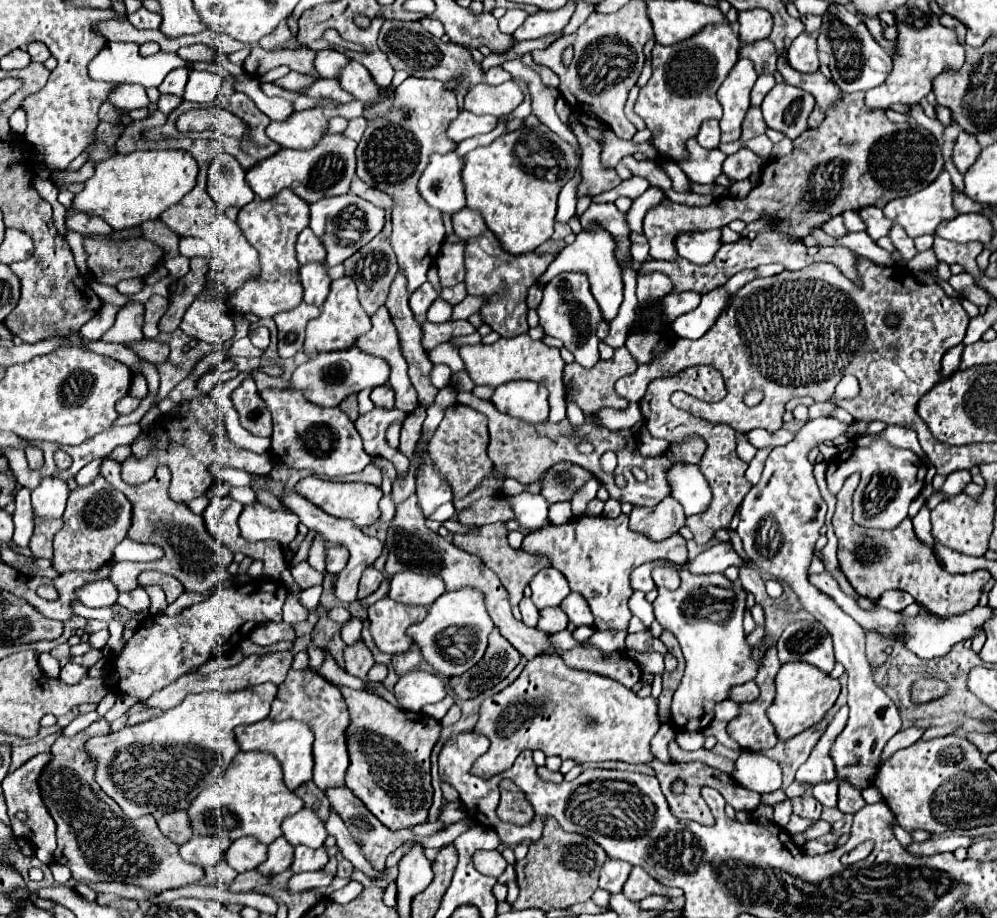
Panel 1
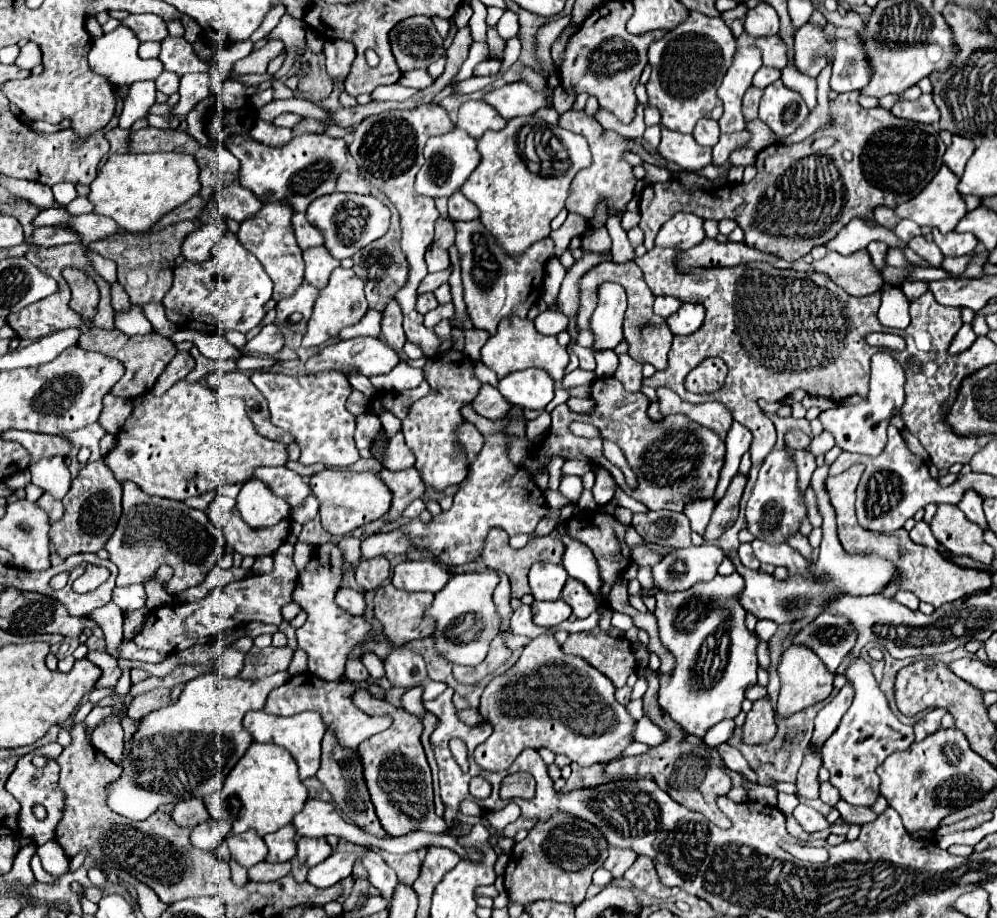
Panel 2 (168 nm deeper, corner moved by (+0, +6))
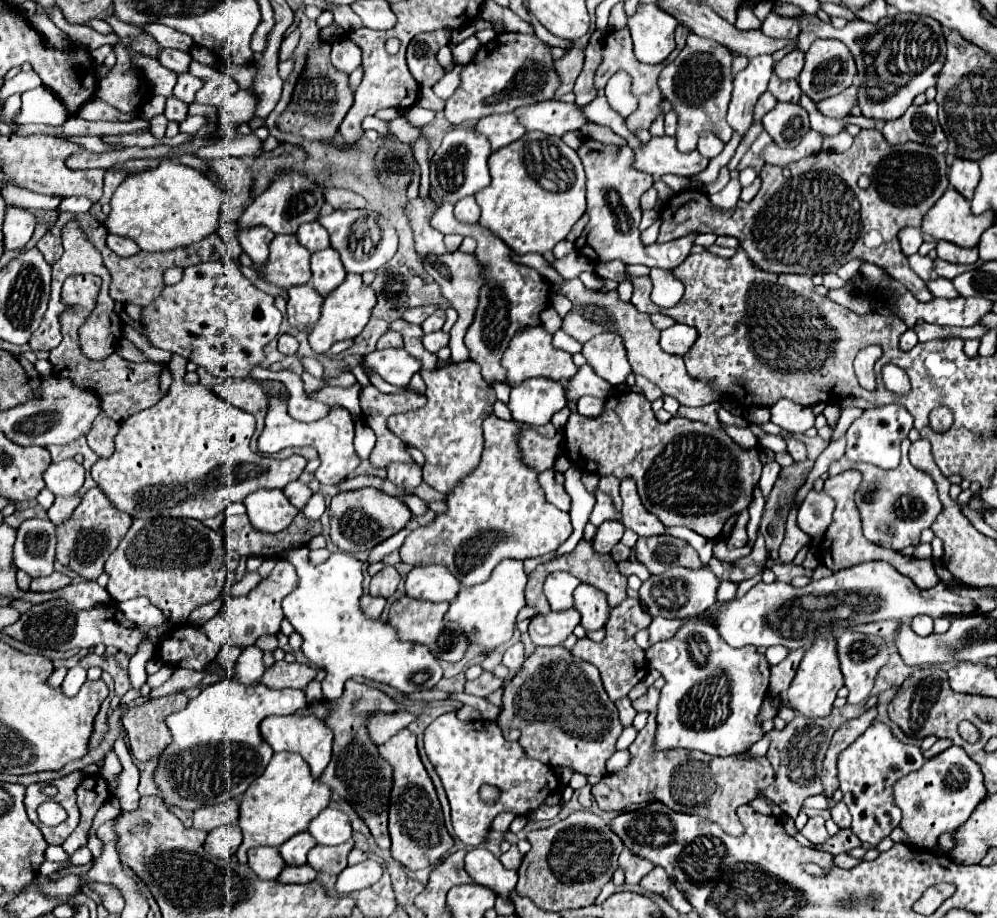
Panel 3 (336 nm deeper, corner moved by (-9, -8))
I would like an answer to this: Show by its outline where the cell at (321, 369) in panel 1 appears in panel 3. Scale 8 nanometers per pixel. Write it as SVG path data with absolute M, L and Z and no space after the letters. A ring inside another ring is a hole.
M382 349L382 351L374 351L370 355L364 357L366 365L370 365L384 381L398 385L398 387L406 387L412 379L414 373L418 373L422 369L422 363L408 355L404 349Z

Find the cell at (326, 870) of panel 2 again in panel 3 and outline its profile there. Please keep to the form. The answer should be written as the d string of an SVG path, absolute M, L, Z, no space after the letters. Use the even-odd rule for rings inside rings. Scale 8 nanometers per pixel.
M370 857L370 859L362 861L362 863L358 863L358 865L346 867L346 869L338 875L336 891L348 895L348 893L352 893L352 891L370 887L370 885L374 885L374 883L382 877L382 873L384 873L382 863Z

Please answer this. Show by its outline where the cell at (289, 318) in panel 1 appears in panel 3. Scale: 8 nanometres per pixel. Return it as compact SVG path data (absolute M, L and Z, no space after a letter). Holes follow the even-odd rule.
M312 283L296 285L288 289L288 321L300 331L308 331L320 319L324 297L312 287Z

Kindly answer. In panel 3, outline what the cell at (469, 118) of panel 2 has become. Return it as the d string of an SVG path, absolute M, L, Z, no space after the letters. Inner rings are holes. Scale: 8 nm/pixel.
M514 113L490 115L490 119L480 119L476 123L476 131L490 139L490 145L494 151L514 143L516 139L520 139L526 133L526 129L518 123Z

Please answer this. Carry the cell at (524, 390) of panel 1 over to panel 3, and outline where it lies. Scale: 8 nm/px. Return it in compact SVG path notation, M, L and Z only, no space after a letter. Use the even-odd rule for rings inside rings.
M526 379L524 383L512 387L508 409L518 423L524 425L546 425L550 417L566 407L564 385L552 379Z

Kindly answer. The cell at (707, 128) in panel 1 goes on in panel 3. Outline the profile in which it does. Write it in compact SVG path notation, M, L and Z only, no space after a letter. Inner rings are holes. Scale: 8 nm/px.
M702 131L702 133L700 133L698 151L700 151L704 157L712 159L712 157L720 155L720 153L722 153L722 149L724 149L724 143L722 143L716 135L712 135L712 133L708 133L708 131Z

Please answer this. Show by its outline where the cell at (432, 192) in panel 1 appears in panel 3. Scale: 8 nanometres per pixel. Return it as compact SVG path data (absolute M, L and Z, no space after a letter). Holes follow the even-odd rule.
M454 129L450 131L430 163L430 185L434 187L440 199L448 203L458 203L466 195L474 195L486 185L490 185L488 157L490 157L490 141L484 135L476 135L474 129Z

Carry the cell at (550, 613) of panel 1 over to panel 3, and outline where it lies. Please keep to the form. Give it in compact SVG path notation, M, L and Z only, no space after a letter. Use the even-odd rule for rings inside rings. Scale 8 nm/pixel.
M572 607L566 611L550 611L546 615L536 615L530 621L530 639L534 645L560 645L580 623L580 613Z

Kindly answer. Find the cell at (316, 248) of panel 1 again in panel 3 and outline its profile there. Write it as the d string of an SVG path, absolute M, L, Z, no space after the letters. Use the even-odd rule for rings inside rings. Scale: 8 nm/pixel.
M318 221L302 223L302 225L298 227L298 231L296 231L296 239L298 239L298 243L304 245L310 253L314 253L314 251L322 251L322 249L330 247L326 229L324 229Z

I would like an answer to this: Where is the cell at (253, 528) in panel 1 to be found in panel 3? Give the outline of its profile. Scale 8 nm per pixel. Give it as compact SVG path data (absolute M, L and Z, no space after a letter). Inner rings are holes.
M258 489L244 499L246 515L258 531L282 531L298 515L280 489Z

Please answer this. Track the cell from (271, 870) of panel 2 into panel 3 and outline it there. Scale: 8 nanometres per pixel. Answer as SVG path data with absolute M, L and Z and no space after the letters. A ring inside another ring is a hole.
M310 865L284 867L284 871L278 877L278 881L282 881L282 883L310 883L310 881L316 879L316 875L318 875L318 871L312 869Z

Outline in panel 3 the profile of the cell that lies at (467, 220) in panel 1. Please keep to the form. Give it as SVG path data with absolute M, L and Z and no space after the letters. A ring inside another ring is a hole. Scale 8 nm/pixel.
M470 195L470 197L460 199L460 201L454 205L454 215L456 215L456 219L462 221L462 223L478 223L480 207L478 207L476 199Z

